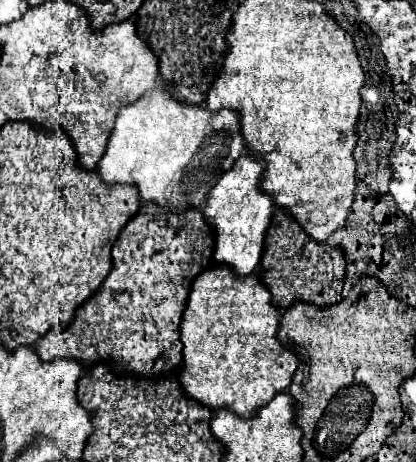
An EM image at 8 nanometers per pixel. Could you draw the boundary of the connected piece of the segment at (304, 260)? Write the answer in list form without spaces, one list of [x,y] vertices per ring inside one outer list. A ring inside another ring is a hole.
[[[275,210],[271,224],[265,234],[263,256],[259,280],[271,292],[271,304],[275,308],[287,310],[297,302],[307,302],[313,306],[331,306],[341,302],[345,274],[345,258],[341,248],[313,242],[301,226],[283,210]]]

